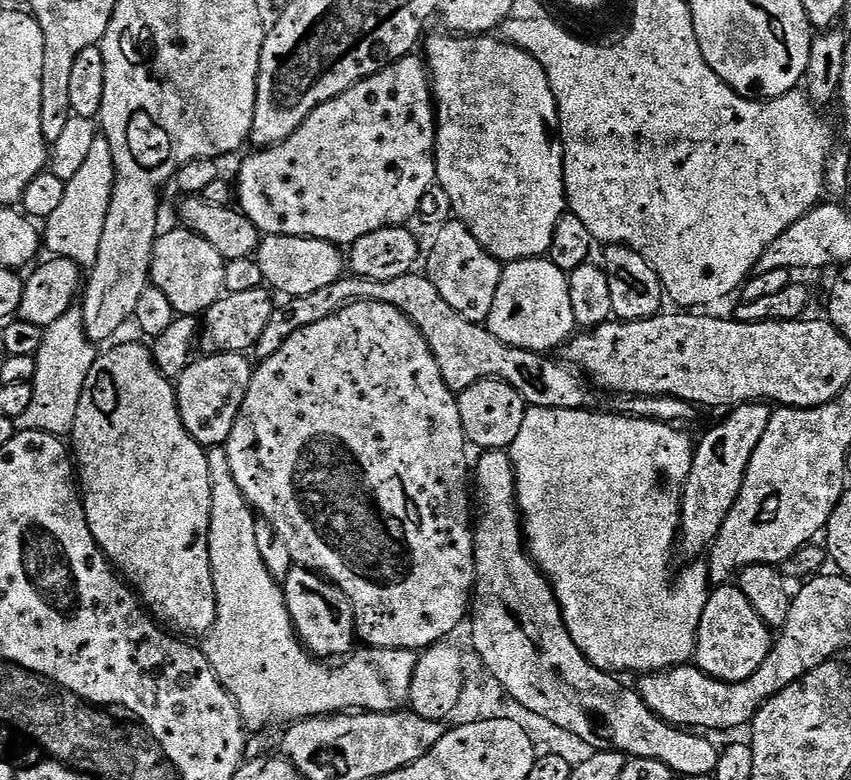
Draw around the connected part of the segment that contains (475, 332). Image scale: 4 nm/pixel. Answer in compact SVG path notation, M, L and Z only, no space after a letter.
M413 270L402 278L390 278L386 282L341 278L330 286L322 286L322 290L314 294L295 297L291 301L292 312L288 308L280 307L273 311L270 322L266 322L266 330L262 330L262 338L258 338L256 343L255 359L261 361L278 354L278 350L282 350L282 342L286 342L290 334L306 326L314 326L314 322L322 322L322 318L330 318L346 306L369 300L394 306L402 315L410 318L410 322L414 322L416 329L431 346L448 389L454 393L464 392L480 380L495 378L514 386L514 390L522 394L525 404L534 408L588 410L593 407L597 393L583 372L567 362L559 364L558 361L551 360L548 357L551 355L543 351L519 348L502 342L484 324L475 324L462 318L462 314L458 314L458 310L454 310L454 306L450 306L450 302L446 302L442 294L438 294L438 286L434 286L432 279L426 274L420 273L419 276L418 273L419 271Z

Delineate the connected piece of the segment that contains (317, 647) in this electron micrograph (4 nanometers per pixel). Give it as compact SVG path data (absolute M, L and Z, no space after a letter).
M294 566L288 577L282 581L284 601L292 619L292 626L300 643L317 658L340 656L344 658L353 651L352 640L357 639L356 610L350 598L332 581L324 579L309 568Z

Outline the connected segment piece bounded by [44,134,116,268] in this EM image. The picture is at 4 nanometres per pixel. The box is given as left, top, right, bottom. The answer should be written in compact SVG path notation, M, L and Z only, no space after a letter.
M97 134L78 173L65 183L62 203L46 220L44 246L53 257L70 259L81 268L91 268L96 264L115 180L116 168L113 166L109 140L103 134Z

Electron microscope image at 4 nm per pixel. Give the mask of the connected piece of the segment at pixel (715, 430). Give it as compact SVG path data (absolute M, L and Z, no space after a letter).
M764 402L737 404L721 424L714 425L695 445L692 469L684 483L680 502L678 548L692 556L688 558L703 557L718 538L730 510L734 510L734 502L738 502L750 458L754 450L758 450L758 442L762 442L772 414L773 409Z

